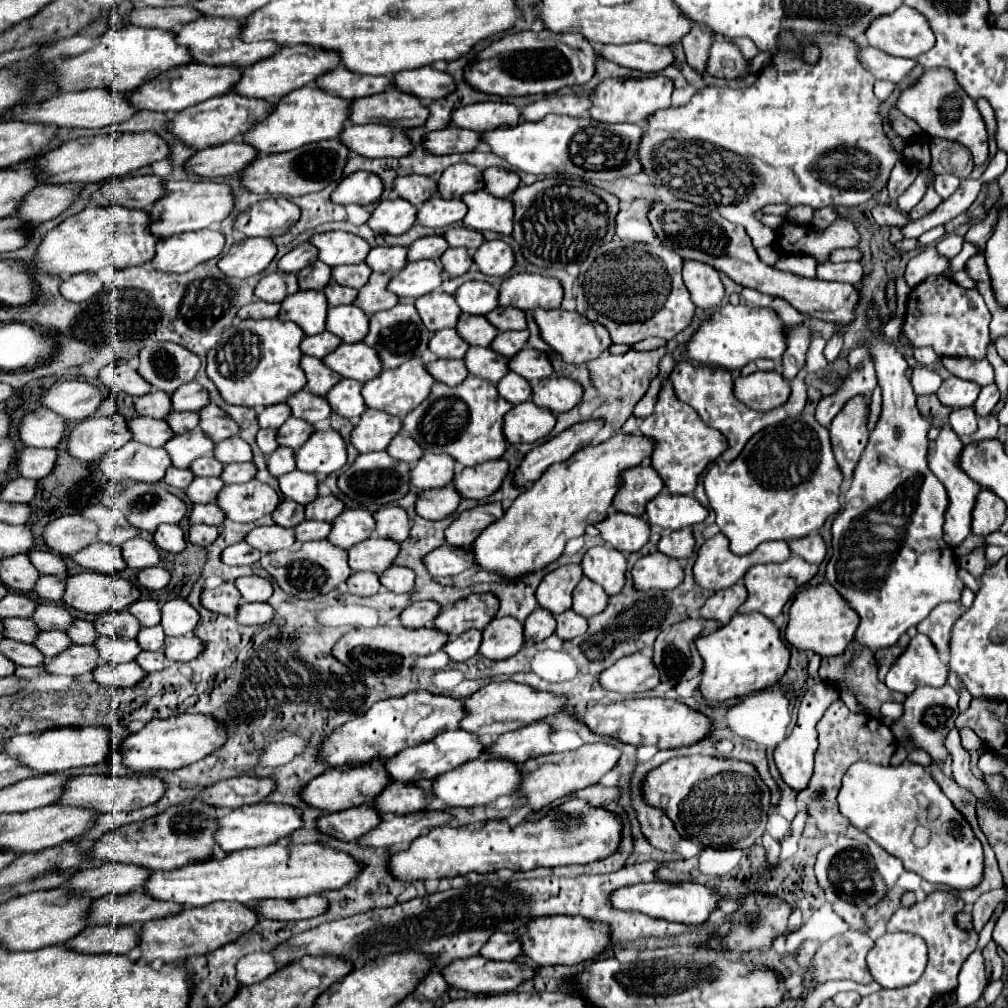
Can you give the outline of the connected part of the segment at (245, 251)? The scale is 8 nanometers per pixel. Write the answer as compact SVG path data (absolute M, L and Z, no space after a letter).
M253 237L253 239L241 239L235 243L225 257L217 263L227 277L251 277L257 273L263 273L267 265L275 259L277 255L277 245L273 239L263 239L263 237Z

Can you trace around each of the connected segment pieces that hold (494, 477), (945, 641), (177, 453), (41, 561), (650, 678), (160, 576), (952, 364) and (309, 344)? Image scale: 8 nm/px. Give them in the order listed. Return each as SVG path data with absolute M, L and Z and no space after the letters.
M495 459L495 461L487 461L483 465L465 467L463 471L459 471L455 475L453 483L461 497L479 501L479 499L493 495L501 487L507 473L509 473L509 461Z
M941 603L937 605L929 617L925 617L917 629L919 633L927 635L933 645L939 651L939 657L949 665L949 639L951 639L951 627L955 625L957 617L961 615L961 603Z
M199 427L191 433L183 433L183 435L175 435L171 441L167 441L165 445L171 461L175 467L189 467L195 459L203 457L203 455L213 455L215 451L215 441L211 441L203 431L199 431Z
M33 551L29 553L31 563L39 569L43 575L57 575L57 577L67 577L67 567L61 555L53 551Z
M633 653L605 669L605 673L599 677L599 683L617 693L645 693L661 683L661 675L651 657Z
M151 567L151 569L141 569L139 571L139 583L151 591L167 587L171 581L171 573L163 567Z
M987 359L981 361L943 361L945 369L959 377L959 379L967 379L967 381L975 381L981 387L993 383L993 367Z
M323 331L323 333L319 333L319 335L309 335L309 337L305 337L303 343L301 343L301 351L303 351L305 355L313 355L313 357L323 359L327 353L331 353L333 349L337 349L339 343L341 343L339 337L335 337L335 335L329 333L329 331Z

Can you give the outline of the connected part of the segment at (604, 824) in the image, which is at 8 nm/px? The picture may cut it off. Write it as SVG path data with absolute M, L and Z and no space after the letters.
M569 797L549 809L541 819L509 825L507 819L475 821L461 827L435 827L417 837L407 851L393 853L391 871L403 881L441 879L475 873L493 873L499 869L529 871L539 867L587 865L613 855L623 833L623 819L617 813L595 807L585 799Z

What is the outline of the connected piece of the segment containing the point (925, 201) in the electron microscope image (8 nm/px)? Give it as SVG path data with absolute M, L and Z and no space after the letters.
M929 183L929 189L927 189L927 193L925 193L925 197L909 211L909 215L911 215L911 221L915 221L915 219L919 219L919 217L923 217L923 215L927 215L929 211L933 211L937 205L941 203L941 197L933 191L933 183Z

